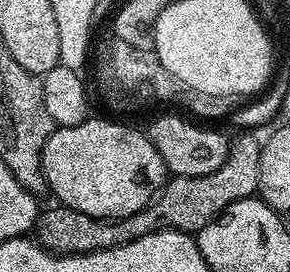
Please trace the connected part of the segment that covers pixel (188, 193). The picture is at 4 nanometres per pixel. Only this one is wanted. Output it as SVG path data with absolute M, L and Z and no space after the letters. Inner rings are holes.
M247 132L238 136L240 138L236 142L234 139L230 143L225 164L221 164L217 172L209 172L209 176L172 177L151 203L136 214L104 220L62 204L55 204L52 210L44 209L37 223L39 245L61 254L86 254L93 250L108 250L110 246L124 246L141 236L149 236L154 230L180 230L189 235L204 230L217 215L229 208L229 204L252 197L259 189L260 143L255 143Z

